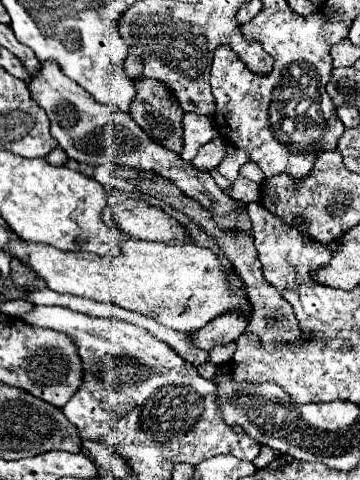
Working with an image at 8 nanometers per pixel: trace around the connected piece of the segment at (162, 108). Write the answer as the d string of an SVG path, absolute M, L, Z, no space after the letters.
M141 77L141 79L135 79L135 87L137 87L137 95L131 103L131 109L129 109L129 115L135 119L135 123L159 145L163 145L165 149L169 151L175 151L175 153L181 153L183 151L183 141L181 141L181 135L183 135L183 109L179 105L177 99L171 97L171 93L167 91L167 87L161 83L161 81L155 81L155 79L147 79L147 77Z

